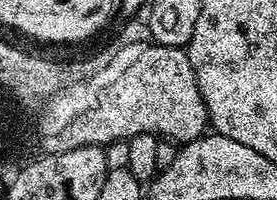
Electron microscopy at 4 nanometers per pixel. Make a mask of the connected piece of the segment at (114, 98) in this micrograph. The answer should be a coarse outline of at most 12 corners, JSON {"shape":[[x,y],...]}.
{"shape":[[135,40],[116,70],[56,101],[116,143],[195,141],[206,104],[185,48]]}

